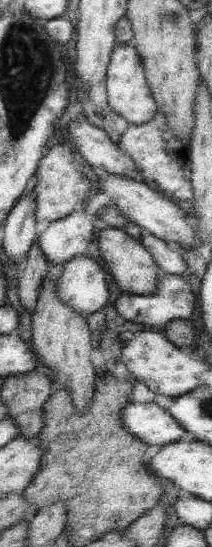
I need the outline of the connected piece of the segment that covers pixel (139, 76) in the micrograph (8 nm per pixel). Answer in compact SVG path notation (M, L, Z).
M125 16L115 23L113 34L115 34L116 44L113 46L111 55L109 55L104 79L107 103L111 110L127 123L139 125L153 117L157 111L157 104L155 104L149 86L147 86L138 53L131 44L127 44L132 35L129 20Z

